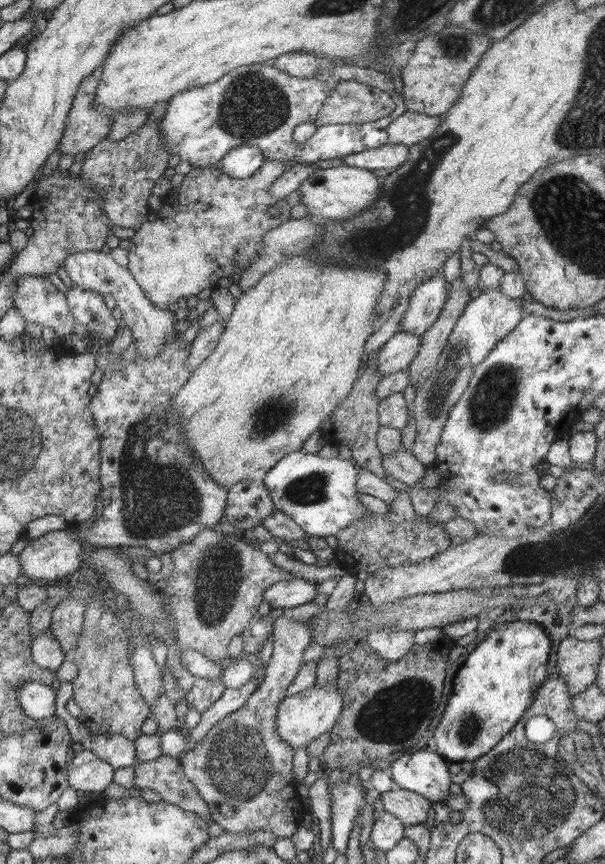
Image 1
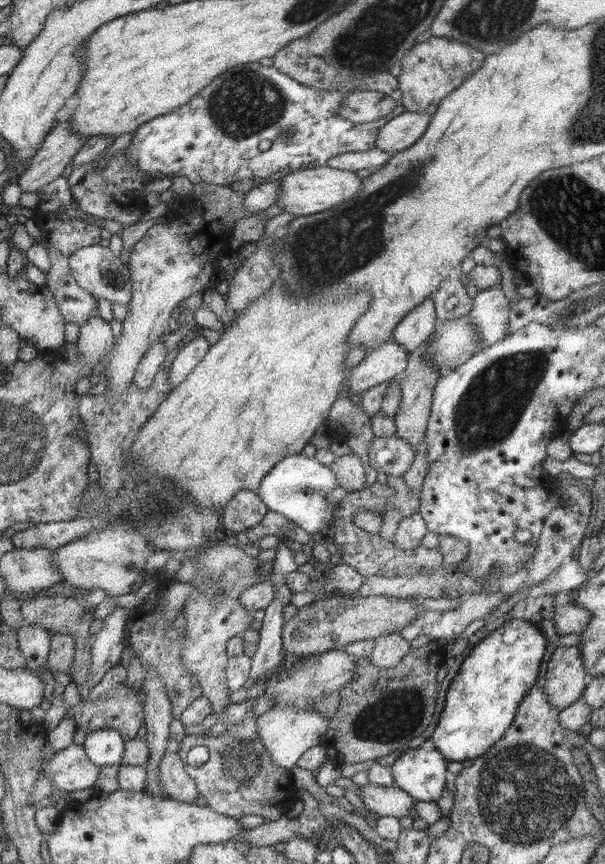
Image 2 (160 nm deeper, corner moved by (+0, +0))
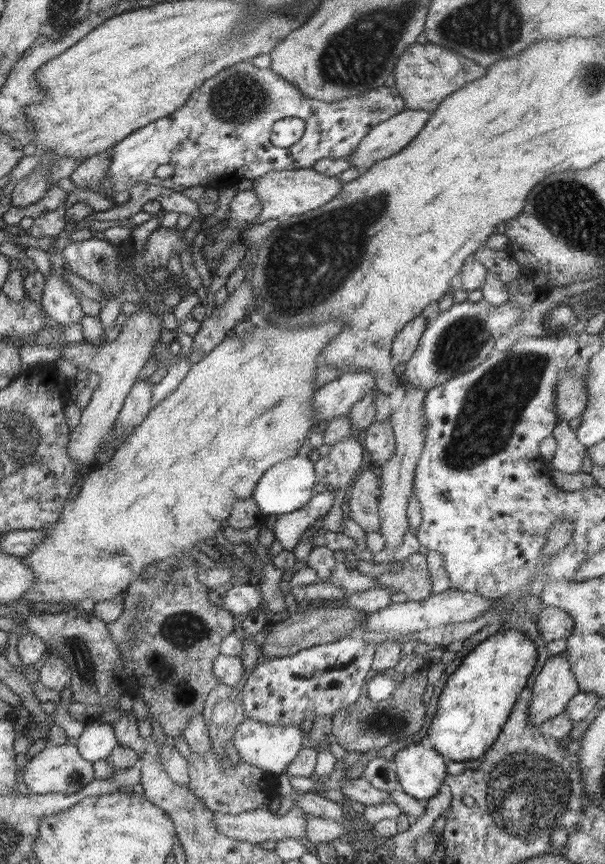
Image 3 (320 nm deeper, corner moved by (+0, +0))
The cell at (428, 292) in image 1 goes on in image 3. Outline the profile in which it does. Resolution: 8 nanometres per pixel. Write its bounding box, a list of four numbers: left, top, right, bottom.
[391,313,428,364]

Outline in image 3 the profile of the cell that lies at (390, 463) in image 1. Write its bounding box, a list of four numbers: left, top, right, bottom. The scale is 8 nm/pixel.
[362,420,396,468]

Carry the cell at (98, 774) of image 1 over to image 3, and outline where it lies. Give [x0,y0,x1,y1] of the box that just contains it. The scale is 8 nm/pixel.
[24,742,95,795]

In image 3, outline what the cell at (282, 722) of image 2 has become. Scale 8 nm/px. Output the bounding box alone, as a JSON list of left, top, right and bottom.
[232,719,304,776]

